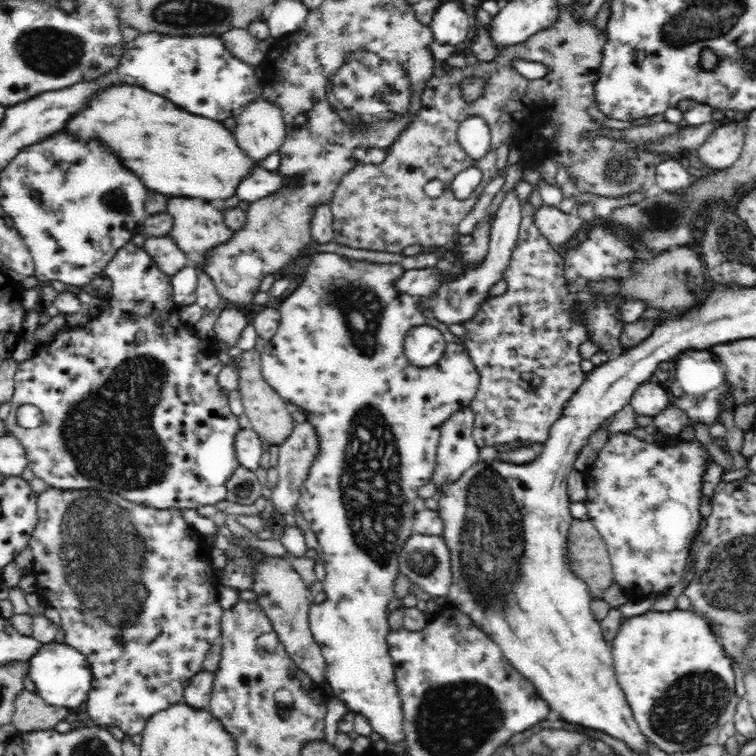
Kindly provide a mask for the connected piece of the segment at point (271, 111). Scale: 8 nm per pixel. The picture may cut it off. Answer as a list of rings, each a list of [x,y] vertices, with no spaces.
[[[263,97],[258,98],[256,104],[248,104],[246,110],[236,118],[234,138],[238,148],[252,162],[260,162],[278,152],[284,137],[285,124],[281,110],[264,102]]]

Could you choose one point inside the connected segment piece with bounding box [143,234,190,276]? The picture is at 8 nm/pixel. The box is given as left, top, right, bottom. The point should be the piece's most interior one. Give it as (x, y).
(170, 258)

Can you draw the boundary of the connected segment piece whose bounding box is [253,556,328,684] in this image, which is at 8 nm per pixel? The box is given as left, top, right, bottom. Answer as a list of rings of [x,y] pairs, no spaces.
[[[270,557],[266,562],[260,564],[256,574],[256,584],[253,590],[256,592],[256,601],[260,607],[268,612],[272,619],[272,625],[278,631],[280,641],[284,643],[286,651],[304,673],[306,673],[317,684],[326,681],[328,666],[326,659],[321,653],[320,645],[313,639],[307,623],[307,614],[312,604],[313,594],[306,588],[301,574],[290,568],[290,565],[280,557]]]

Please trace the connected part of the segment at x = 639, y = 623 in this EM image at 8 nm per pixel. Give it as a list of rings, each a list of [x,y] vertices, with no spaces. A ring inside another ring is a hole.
[[[682,609],[672,612],[650,611],[625,620],[618,634],[610,641],[613,666],[642,733],[651,744],[670,755],[716,745],[720,728],[733,722],[739,698],[734,688],[730,660],[724,656],[724,649],[716,642],[708,624],[700,616],[692,614],[692,610],[686,612]]]

